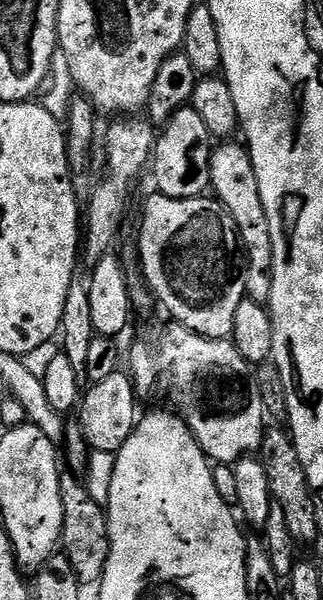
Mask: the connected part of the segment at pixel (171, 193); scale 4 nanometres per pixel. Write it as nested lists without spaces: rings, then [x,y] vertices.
[[[190,106],[179,108],[159,129],[150,157],[150,170],[156,179],[155,191],[161,196],[194,198],[209,187],[208,163],[212,160],[214,138],[206,130],[206,122]]]

